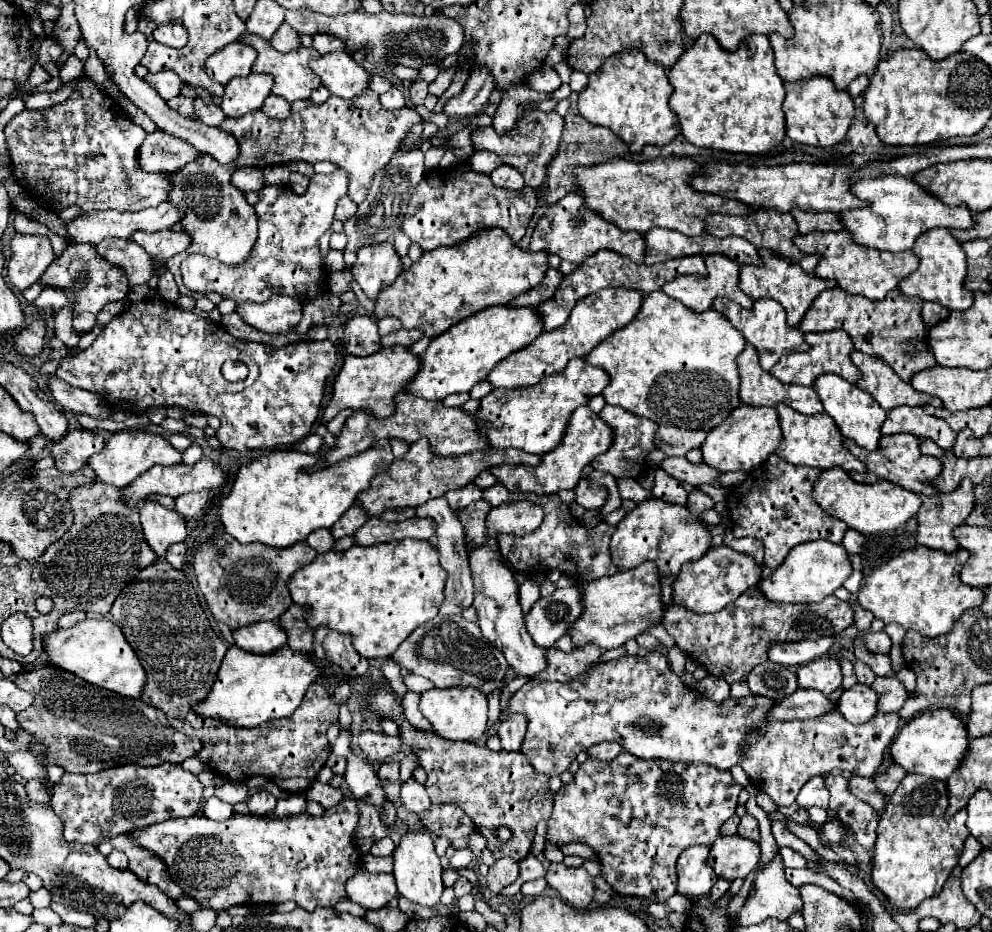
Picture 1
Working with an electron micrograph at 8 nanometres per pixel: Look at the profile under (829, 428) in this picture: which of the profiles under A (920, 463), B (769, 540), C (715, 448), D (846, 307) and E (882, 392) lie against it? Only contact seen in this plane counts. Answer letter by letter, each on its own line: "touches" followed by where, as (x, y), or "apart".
A: touches (859, 472)
B: touches (795, 464)
C: touches (780, 428)
D: apart
E: apart

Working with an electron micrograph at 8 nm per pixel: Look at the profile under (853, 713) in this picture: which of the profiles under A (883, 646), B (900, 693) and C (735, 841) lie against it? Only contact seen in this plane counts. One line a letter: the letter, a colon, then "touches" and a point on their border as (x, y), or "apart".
A: apart
B: touches (877, 697)
C: apart

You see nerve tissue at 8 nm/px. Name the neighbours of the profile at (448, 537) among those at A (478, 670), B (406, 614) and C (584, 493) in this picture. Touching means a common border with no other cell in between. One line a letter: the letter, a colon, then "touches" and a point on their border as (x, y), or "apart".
A: touches (449, 615)
B: touches (445, 578)
C: apart

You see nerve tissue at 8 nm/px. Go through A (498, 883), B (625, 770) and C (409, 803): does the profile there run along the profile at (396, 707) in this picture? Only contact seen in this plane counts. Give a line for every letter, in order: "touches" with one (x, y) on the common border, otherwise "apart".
A: touches (509, 857)
B: touches (552, 807)
C: touches (427, 794)

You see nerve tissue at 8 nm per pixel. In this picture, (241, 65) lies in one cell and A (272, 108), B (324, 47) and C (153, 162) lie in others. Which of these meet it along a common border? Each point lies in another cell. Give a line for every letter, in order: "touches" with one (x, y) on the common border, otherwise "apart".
A: apart
B: apart
C: apart

